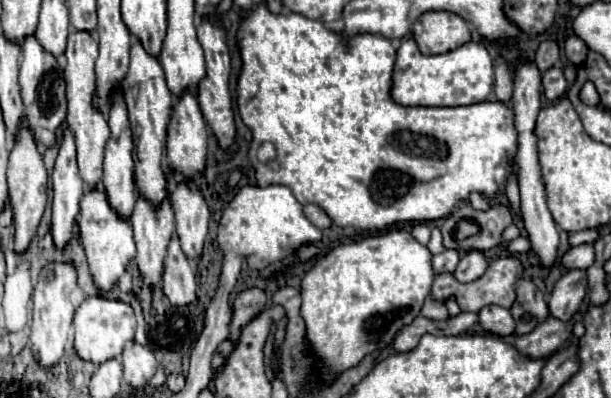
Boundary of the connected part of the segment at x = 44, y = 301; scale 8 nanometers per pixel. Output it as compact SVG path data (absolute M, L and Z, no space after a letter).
M71 261L47 263L39 273L39 281L33 293L35 309L33 309L33 325L31 325L31 349L33 349L35 359L43 367L53 367L63 357L63 349L69 339L73 311L75 311L71 303L71 291L75 287L77 287L77 271Z

